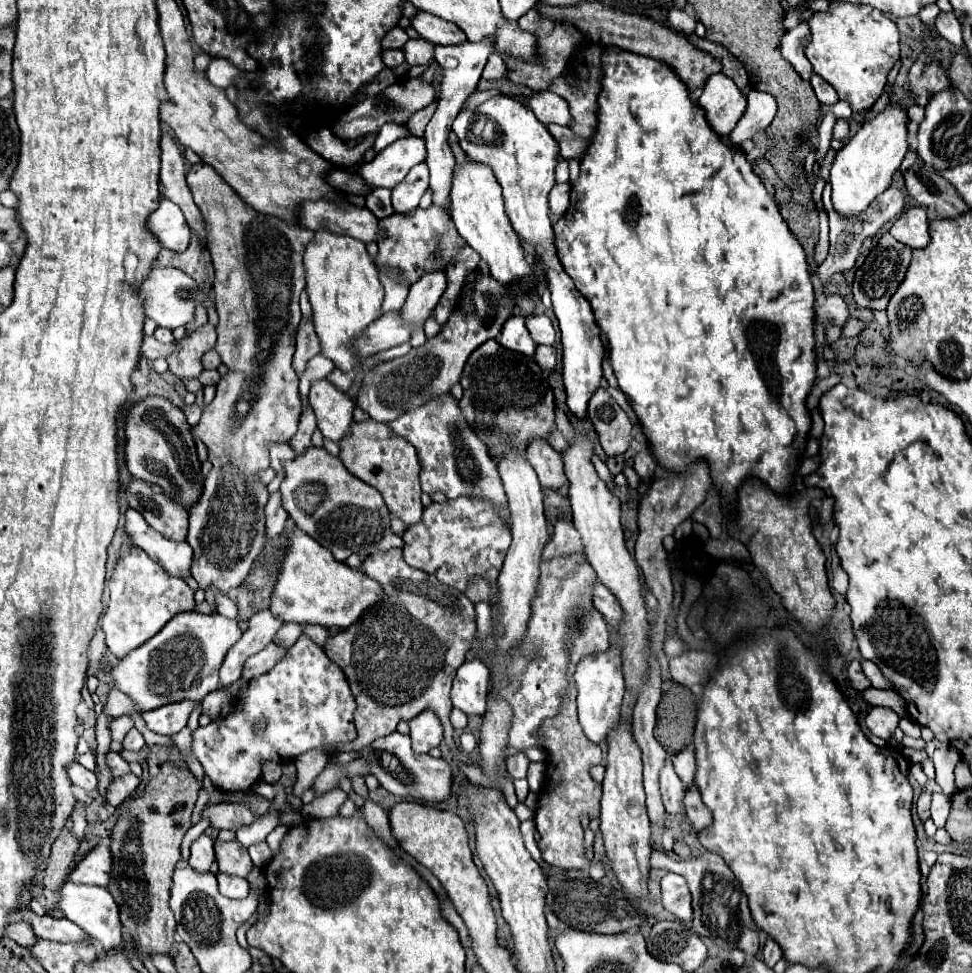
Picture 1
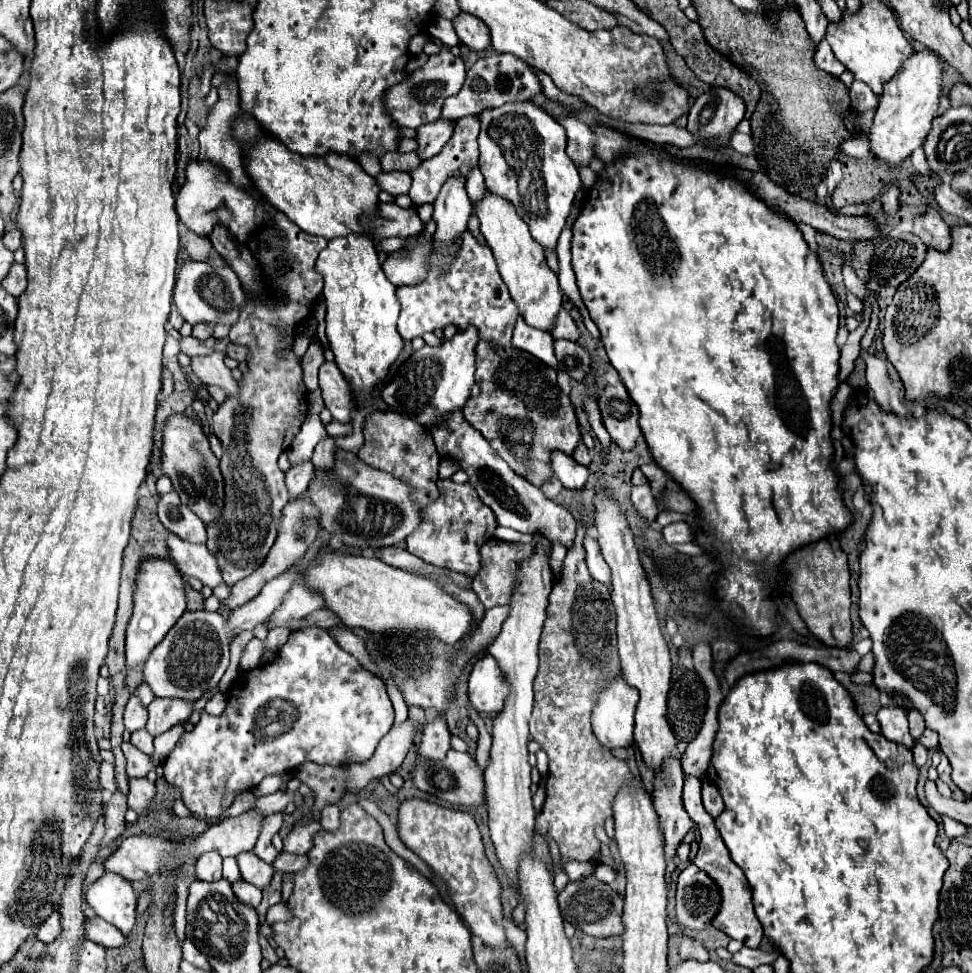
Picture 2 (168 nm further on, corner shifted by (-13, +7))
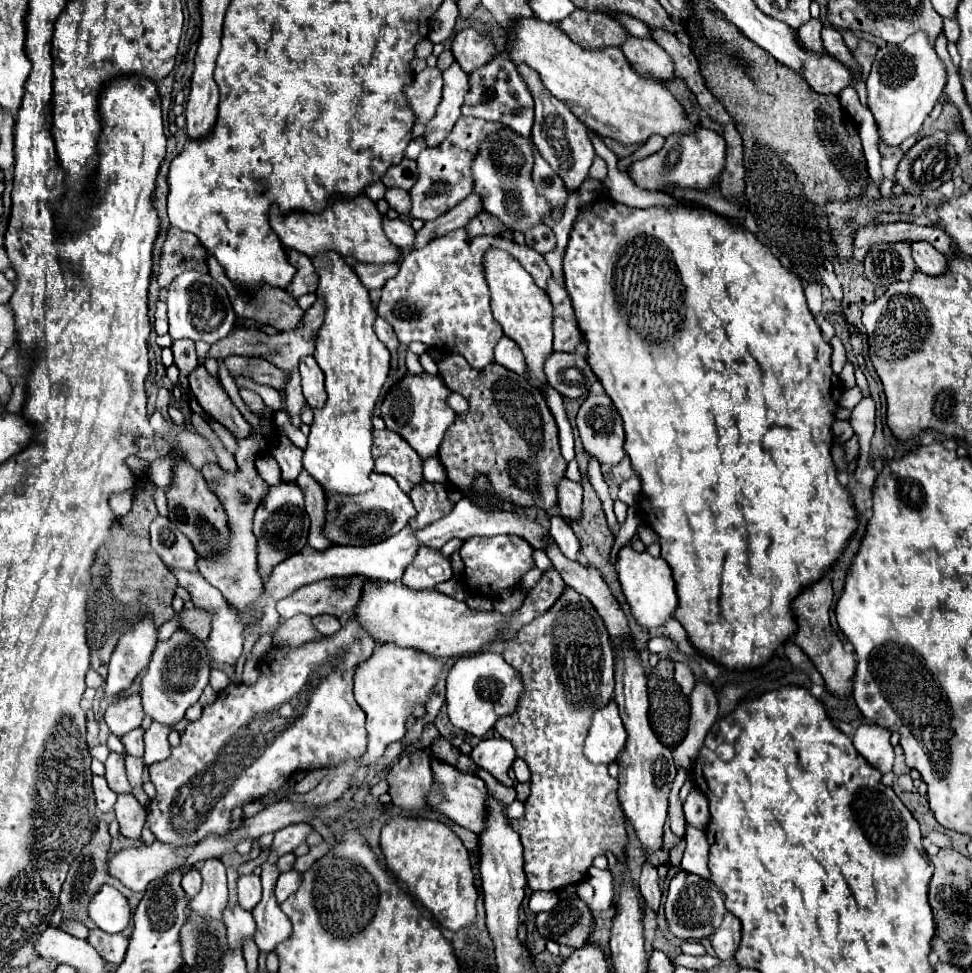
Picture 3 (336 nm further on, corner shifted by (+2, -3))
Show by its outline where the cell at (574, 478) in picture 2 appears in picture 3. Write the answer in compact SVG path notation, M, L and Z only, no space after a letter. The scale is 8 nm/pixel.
M563 478L557 488L557 496L559 496L559 506L557 506L559 514L567 520L579 520L581 518L581 502L583 502L581 484Z

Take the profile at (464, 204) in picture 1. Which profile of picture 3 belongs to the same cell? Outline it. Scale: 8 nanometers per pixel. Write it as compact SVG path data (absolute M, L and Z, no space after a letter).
M491 248L485 254L485 276L491 290L491 308L495 320L503 326L505 336L515 340L525 356L527 364L527 380L541 392L547 384L547 376L543 370L545 360L553 354L553 306L549 302L547 292L541 292L537 284L533 284L533 278L503 250Z

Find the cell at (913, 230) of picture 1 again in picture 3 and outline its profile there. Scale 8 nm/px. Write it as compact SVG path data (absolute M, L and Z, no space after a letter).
M913 242L911 244L911 250L913 250L913 260L917 262L919 270L927 276L941 276L947 272L949 264L947 264L947 258L937 252L931 244L925 244L925 242Z

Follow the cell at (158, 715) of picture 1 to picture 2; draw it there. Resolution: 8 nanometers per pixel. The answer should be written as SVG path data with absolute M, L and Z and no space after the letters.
M154 698L148 706L148 724L146 730L152 736L158 736L170 730L176 724L184 724L192 716L194 702L182 698Z

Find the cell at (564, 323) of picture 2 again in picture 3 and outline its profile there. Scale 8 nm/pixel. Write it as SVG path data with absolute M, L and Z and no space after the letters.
M555 318L553 320L553 332L555 332L555 350L563 352L575 352L579 344L583 344L583 332L579 330L575 320L565 320L565 318Z

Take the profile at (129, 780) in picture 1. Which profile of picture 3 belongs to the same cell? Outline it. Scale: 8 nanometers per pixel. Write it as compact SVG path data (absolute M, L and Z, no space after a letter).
M121 794L121 796L117 798L115 816L117 816L117 822L119 822L119 832L121 832L125 838L133 838L133 840L139 840L139 838L141 838L141 830L143 830L143 826L145 826L147 812L145 812L145 808L135 800L133 794Z

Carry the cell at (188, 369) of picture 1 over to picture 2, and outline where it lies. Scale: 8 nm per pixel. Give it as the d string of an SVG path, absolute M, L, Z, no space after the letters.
M212 350L206 356L194 356L190 368L202 380L202 384L216 384L228 396L232 396L238 390L236 380L232 378L230 370L224 366L224 354L220 350Z

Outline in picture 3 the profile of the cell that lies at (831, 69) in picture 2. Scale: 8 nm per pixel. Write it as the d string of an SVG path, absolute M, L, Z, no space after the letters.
M811 18L807 24L803 24L803 26L799 28L801 44L805 44L805 48L809 48L811 52L821 52L821 50L823 50L821 28L823 28L821 18Z

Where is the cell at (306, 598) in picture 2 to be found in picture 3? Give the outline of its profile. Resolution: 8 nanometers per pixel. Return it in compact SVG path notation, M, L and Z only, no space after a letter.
M349 576L349 578L327 578L317 584L307 584L277 602L281 618L291 618L295 614L331 614L341 618L351 612L363 592L363 586L369 582L367 576Z

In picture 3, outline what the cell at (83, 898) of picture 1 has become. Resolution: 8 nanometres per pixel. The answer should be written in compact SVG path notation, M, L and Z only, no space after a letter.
M103 886L89 904L89 918L105 932L123 932L131 920L127 898L113 886Z

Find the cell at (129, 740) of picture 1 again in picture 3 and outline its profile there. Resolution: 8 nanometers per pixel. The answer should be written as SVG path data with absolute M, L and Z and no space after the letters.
M125 756L125 764L127 764L127 776L129 776L129 782L133 786L133 790L141 788L143 786L143 760L141 758L133 758L133 756Z

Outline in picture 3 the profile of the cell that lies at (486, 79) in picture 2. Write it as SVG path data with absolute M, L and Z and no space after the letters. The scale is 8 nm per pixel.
M505 55L497 56L485 68L469 74L469 92L463 102L463 116L483 118L483 120L497 120L505 126L513 128L523 138L531 140L531 126L533 126L533 98L513 62Z

